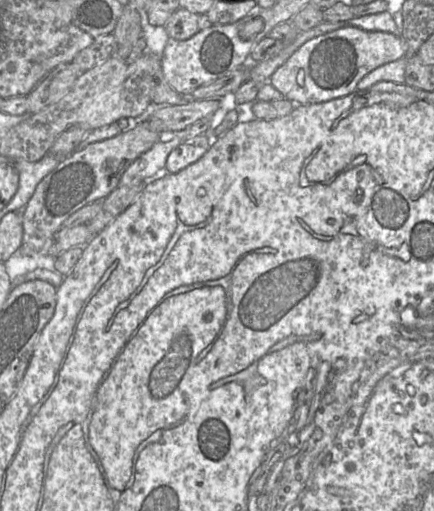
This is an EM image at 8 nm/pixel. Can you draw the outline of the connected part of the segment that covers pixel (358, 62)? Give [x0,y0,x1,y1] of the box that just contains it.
[270,27,406,105]

